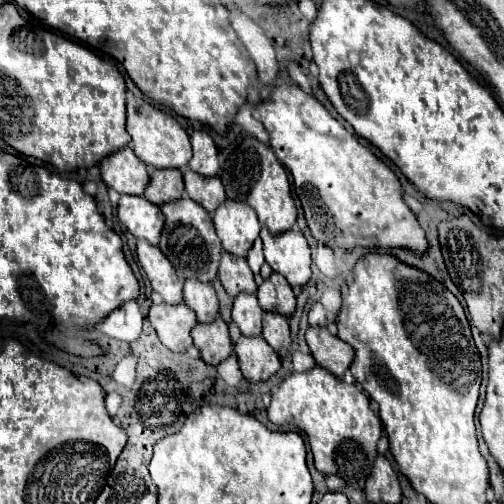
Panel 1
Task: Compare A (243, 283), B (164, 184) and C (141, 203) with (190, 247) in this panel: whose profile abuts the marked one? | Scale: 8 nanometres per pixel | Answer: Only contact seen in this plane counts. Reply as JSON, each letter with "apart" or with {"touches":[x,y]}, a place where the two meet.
{"A":{"touches":[218,263]},"B":{"touches":[172,201]},"C":{"touches":[164,224]}}

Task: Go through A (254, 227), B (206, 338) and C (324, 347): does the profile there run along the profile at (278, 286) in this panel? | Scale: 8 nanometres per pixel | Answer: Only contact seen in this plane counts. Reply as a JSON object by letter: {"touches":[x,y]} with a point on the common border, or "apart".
{"A":"apart","B":"apart","C":"apart"}

